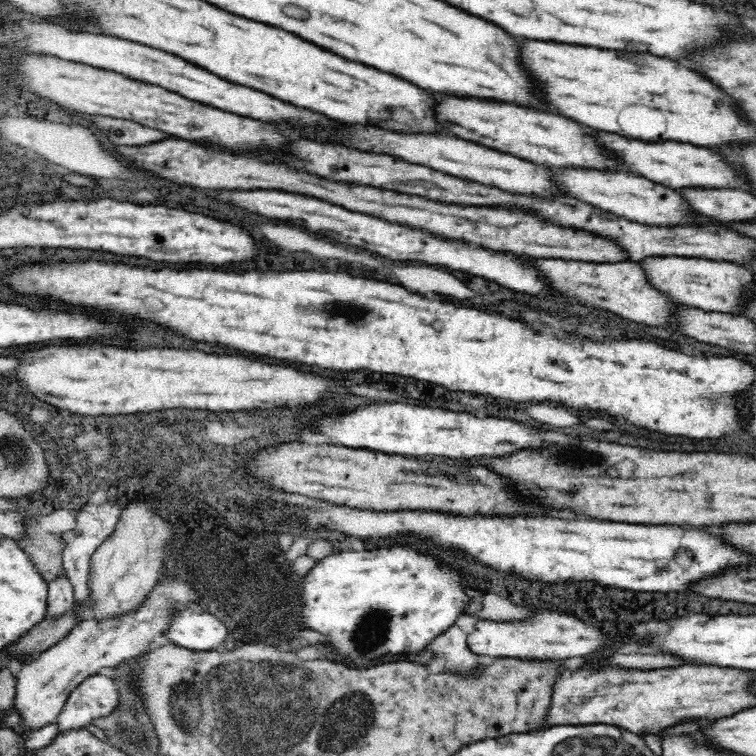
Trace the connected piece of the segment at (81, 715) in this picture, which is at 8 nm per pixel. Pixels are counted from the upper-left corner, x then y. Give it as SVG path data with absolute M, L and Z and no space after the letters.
M90 675L80 682L68 696L62 712L58 714L59 733L82 729L96 718L106 718L118 706L118 685L106 676Z

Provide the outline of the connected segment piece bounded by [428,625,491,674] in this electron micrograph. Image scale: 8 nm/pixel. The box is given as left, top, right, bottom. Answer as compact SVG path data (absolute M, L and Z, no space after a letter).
M457 625L447 628L435 636L428 644L431 657L442 657L446 660L443 672L449 674L476 674L482 666L488 666L491 659L478 656L469 649L467 634Z

